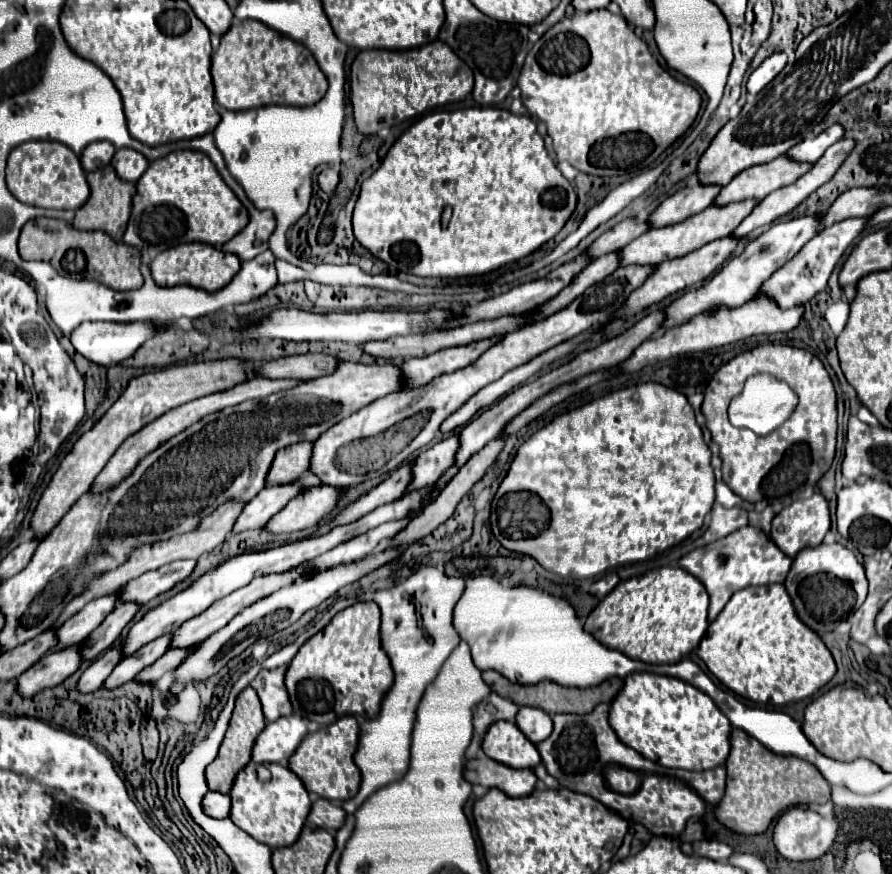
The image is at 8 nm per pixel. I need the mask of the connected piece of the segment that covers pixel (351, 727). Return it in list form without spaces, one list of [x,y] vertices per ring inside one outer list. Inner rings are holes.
[[[343,716],[337,722],[311,732],[303,738],[303,744],[295,750],[291,760],[291,770],[301,778],[307,792],[315,792],[327,800],[349,800],[357,794],[361,774],[353,762],[353,754],[359,742],[359,726],[353,716]]]

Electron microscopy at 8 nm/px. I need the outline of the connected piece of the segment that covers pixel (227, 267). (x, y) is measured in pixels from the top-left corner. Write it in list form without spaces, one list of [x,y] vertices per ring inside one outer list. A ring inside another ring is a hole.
[[[189,242],[189,244],[179,244],[173,248],[163,250],[153,262],[151,262],[151,272],[153,280],[159,286],[179,286],[179,284],[189,284],[195,288],[203,288],[209,292],[221,290],[227,286],[233,276],[239,272],[241,260],[229,252],[223,252],[215,246],[209,244],[199,244],[199,242]]]

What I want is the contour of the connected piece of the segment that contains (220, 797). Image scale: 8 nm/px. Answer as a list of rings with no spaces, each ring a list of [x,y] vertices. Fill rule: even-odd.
[[[207,792],[203,798],[203,812],[211,818],[227,818],[231,808],[231,796],[219,792]]]

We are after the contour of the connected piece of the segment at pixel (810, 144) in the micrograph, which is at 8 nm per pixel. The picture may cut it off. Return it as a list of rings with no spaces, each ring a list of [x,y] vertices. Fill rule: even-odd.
[[[833,124],[827,130],[823,130],[821,134],[813,136],[813,138],[805,138],[799,144],[795,144],[795,148],[789,150],[789,156],[793,156],[795,160],[817,162],[831,144],[835,144],[837,140],[843,138],[843,134],[845,134],[845,128],[841,124]]]

